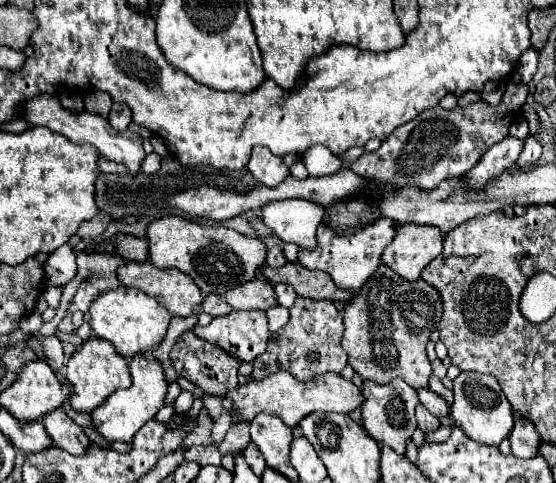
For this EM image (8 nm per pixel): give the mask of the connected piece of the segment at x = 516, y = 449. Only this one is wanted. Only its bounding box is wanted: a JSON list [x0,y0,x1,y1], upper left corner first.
[508,419,540,457]

